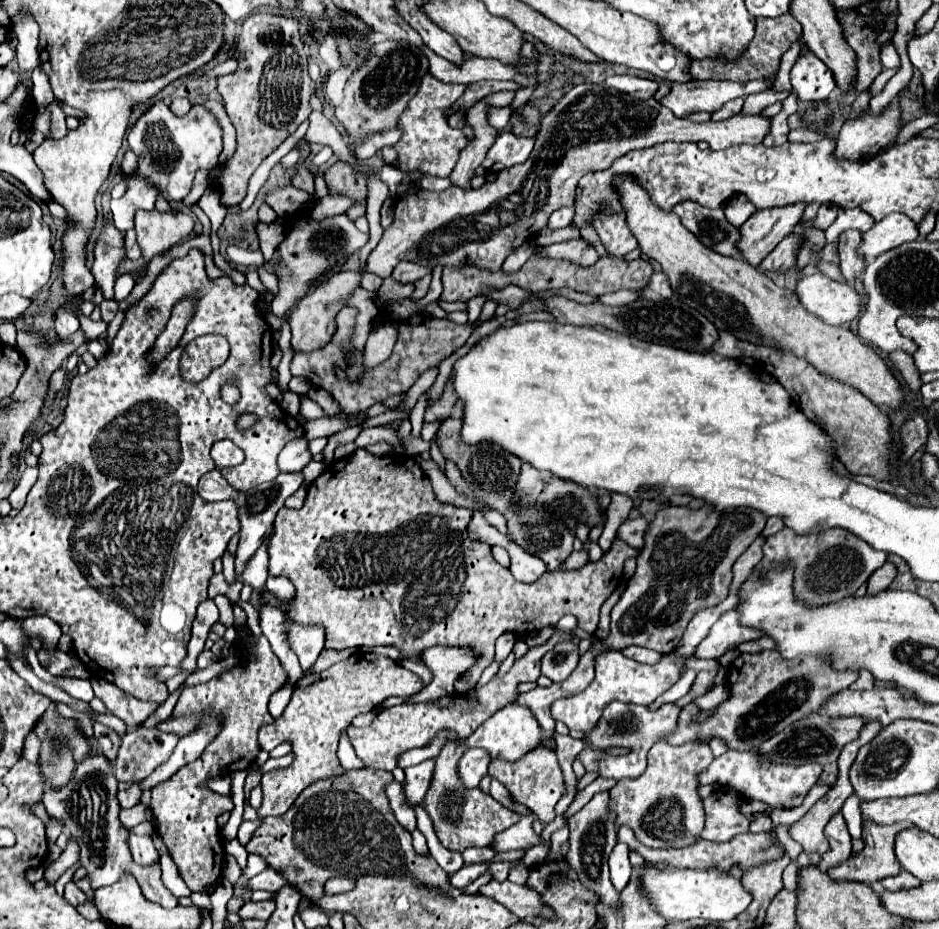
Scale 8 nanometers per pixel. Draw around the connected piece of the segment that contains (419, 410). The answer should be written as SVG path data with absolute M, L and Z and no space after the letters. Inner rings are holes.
M423 393L418 399L414 408L410 411L409 420L412 425L411 433L415 437L421 436L421 430L424 422L424 414L427 409L427 395Z

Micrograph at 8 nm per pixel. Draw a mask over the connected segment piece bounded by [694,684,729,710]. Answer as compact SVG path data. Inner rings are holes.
M726 684L715 686L709 693L694 700L694 703L703 710L710 710L724 702L729 697L729 690Z

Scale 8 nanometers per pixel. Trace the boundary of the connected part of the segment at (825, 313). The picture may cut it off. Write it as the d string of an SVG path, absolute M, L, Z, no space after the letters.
M825 274L801 278L797 284L801 304L827 324L845 324L859 316L861 294L849 282L835 282Z

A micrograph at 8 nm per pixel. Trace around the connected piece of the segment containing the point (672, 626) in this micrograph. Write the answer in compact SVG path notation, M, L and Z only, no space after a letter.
M701 506L699 510L687 510L687 508L663 508L655 514L655 520L649 524L647 534L645 534L645 546L641 550L641 554L637 556L637 572L633 574L633 578L627 584L627 590L623 592L623 596L619 598L619 602L613 606L611 610L611 628L609 628L609 636L605 640L599 640L597 644L591 644L591 648L581 656L579 666L573 670L573 674L559 684L551 684L549 688L541 688L537 686L531 692L525 692L517 698L517 704L525 704L531 708L531 712L535 714L537 722L541 724L545 736L555 732L555 720L551 716L551 702L565 698L565 696L573 696L579 694L581 690L585 690L591 682L593 682L593 672L595 672L595 656L603 654L603 652L611 652L611 650L623 650L627 646L645 646L649 650L661 652L661 654L669 654L673 652L685 632L685 626L689 624L689 620L703 608L711 608L715 604L719 604L721 600L727 598L729 586L731 586L731 568L735 564L735 560L747 550L747 546L759 536L759 532L765 526L767 516L763 516L757 510L751 508L727 508L727 510L711 510L707 506Z

